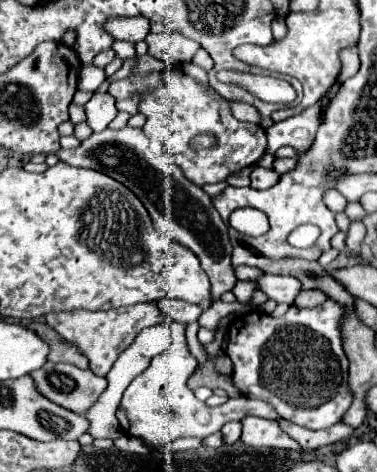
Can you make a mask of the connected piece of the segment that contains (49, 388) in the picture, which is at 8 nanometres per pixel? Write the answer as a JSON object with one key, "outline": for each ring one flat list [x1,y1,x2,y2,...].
{"outline":[[47,362,43,368,31,374,37,390,51,402,83,414,99,394,107,388,107,380,93,374,91,370,79,370,73,364]]}

